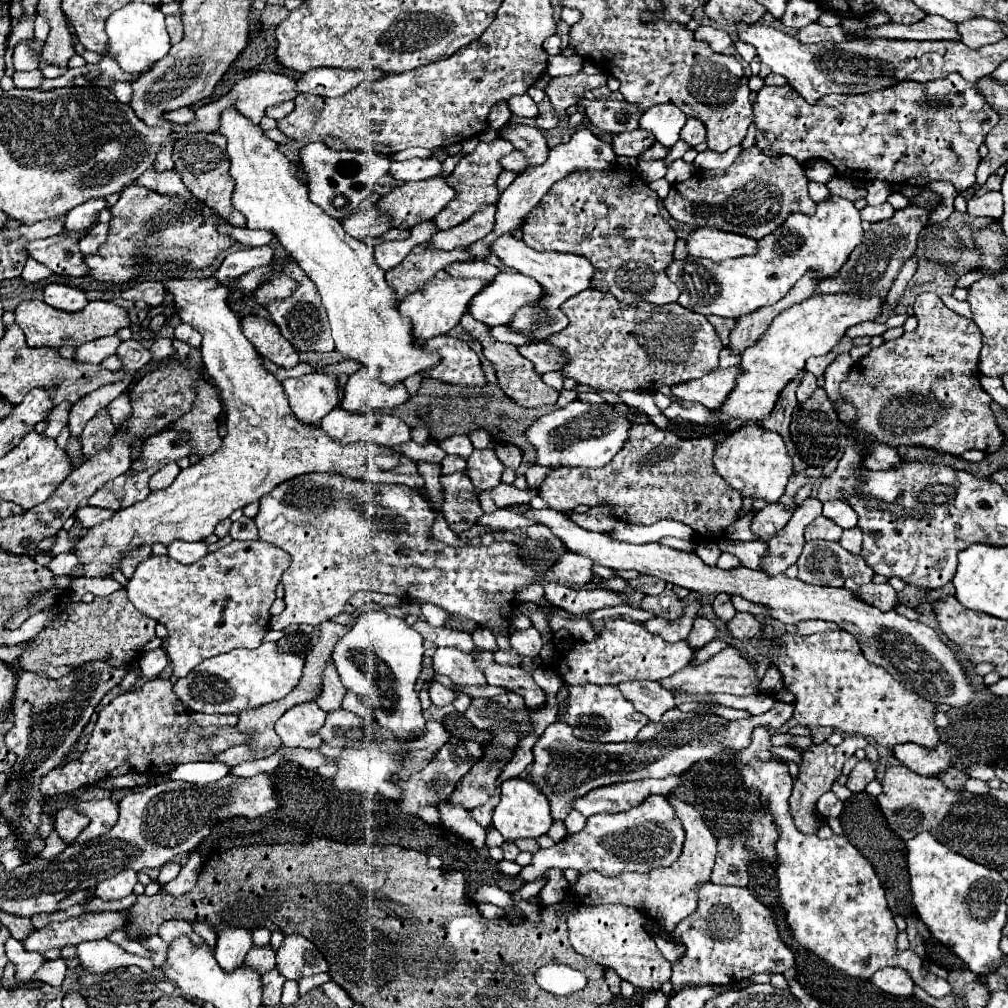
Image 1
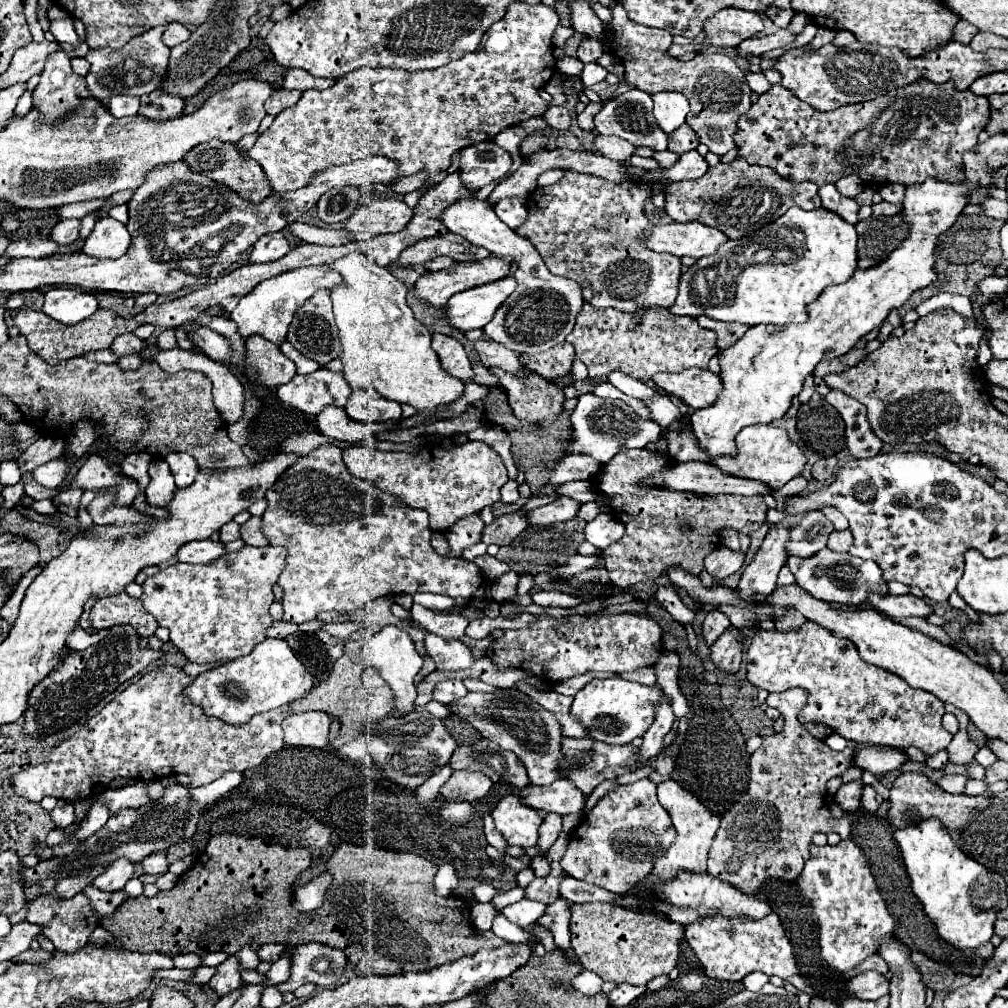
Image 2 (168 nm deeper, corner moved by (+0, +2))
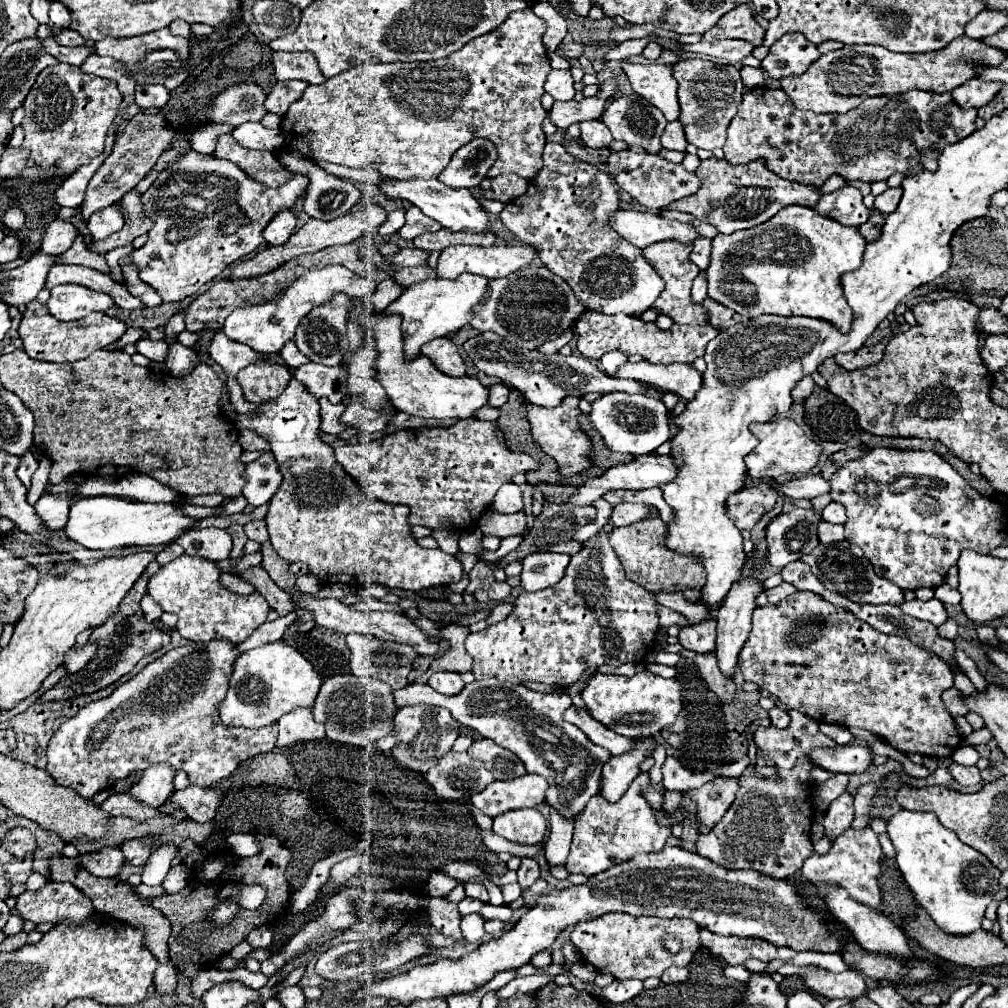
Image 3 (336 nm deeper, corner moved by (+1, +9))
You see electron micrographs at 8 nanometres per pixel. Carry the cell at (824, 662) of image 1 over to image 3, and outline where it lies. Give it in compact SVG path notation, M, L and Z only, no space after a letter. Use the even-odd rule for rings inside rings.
M795 592L793 596L789 596L787 600L783 600L781 604L767 604L763 608L755 608L753 612L753 628L749 632L749 638L739 654L739 668L743 672L743 678L747 682L755 682L759 688L771 692L783 706L787 708L793 708L793 710L799 710L803 712L805 716L817 720L817 722L827 722L827 724L837 724L837 726L843 726L843 728L863 728L863 730L869 730L877 736L881 736L885 742L889 742L893 748L901 750L901 752L911 752L911 754L923 754L923 756L935 756L935 758L943 758L943 756L951 756L955 752L955 748L959 746L961 738L959 738L959 732L955 728L955 722L953 722L953 716L947 712L947 708L943 706L941 702L941 694L943 690L951 688L953 686L953 674L949 670L949 666L933 652L905 640L905 638L899 638L899 636L887 636L887 634L881 634L879 630L871 628L867 622L861 622L857 620L849 610L841 608L841 606L833 606L831 602L823 600L821 596L813 594L813 592Z

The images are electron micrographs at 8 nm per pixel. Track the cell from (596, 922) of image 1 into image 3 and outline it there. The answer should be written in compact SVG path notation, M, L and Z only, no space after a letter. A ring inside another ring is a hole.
M605 914L597 920L581 922L573 926L571 942L579 948L581 956L597 968L597 972L611 974L613 978L637 978L645 980L649 976L661 976L669 966L687 966L693 952L699 948L699 928L691 920L661 920L661 918L635 918L629 914ZM671 934L681 940L681 950L677 954L667 952L663 938Z

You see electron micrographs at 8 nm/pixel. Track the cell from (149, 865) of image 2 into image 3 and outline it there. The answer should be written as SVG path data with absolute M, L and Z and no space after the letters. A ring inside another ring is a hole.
M127 840L125 844L121 844L121 850L129 864L145 866L145 860L149 860L155 848L149 848L149 844L141 844L139 840Z

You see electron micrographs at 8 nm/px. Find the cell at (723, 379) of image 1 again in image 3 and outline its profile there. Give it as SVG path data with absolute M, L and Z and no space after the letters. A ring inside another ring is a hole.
M627 362L617 370L617 378L633 378L643 384L651 384L661 392L673 392L683 400L693 400L697 390L701 388L701 372L697 372L691 364L651 364L651 362Z

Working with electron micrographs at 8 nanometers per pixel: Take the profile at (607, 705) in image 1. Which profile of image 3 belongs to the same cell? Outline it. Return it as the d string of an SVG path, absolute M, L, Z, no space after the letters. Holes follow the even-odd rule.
M641 670L631 678L595 672L583 688L581 698L595 720L629 738L657 734L665 726L673 724L679 710L683 708L681 684L675 678L661 678L649 670Z

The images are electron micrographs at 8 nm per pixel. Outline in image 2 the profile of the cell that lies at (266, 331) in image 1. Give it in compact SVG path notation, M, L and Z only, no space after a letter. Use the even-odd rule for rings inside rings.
M262 337L246 339L246 377L254 377L266 389L276 389L296 375L294 363L282 355L280 347Z

